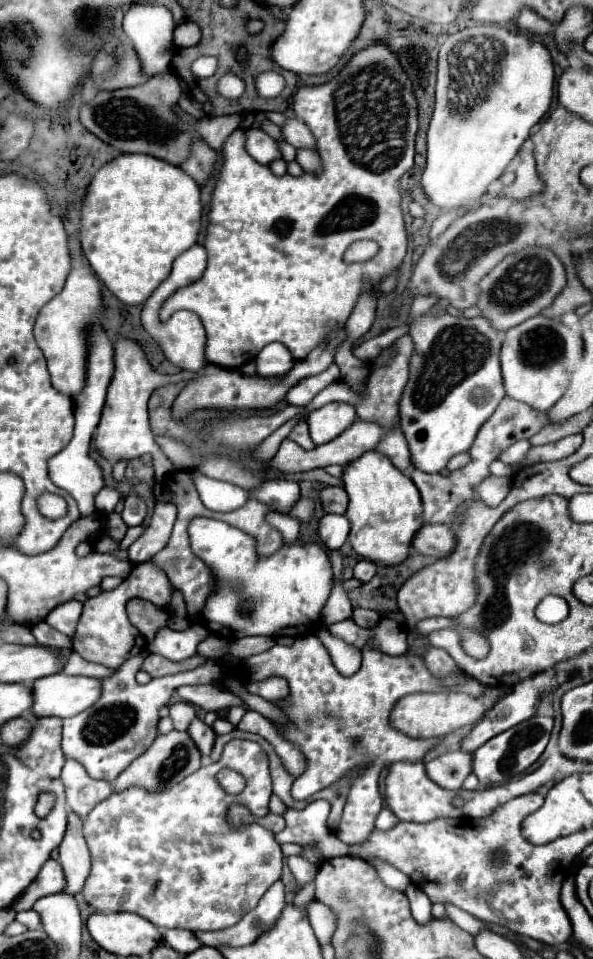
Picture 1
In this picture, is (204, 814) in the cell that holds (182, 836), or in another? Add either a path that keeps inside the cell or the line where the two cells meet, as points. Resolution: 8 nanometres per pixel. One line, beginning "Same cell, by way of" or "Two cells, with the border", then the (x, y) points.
Same cell, by way of (190, 822)

